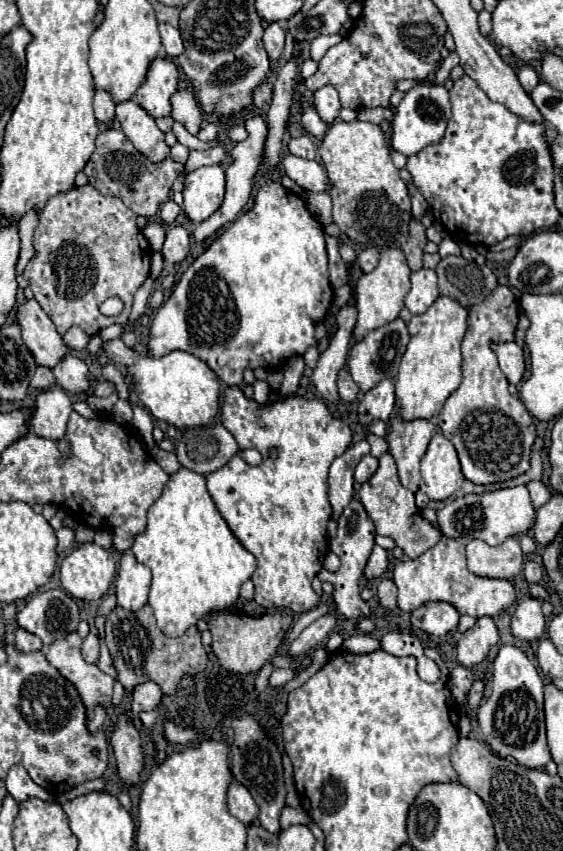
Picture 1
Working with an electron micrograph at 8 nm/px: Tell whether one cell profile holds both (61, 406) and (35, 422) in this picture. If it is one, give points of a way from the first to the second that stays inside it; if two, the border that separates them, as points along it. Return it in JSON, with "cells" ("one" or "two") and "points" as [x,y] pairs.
{"cells":"one","points":[[58,403]]}

